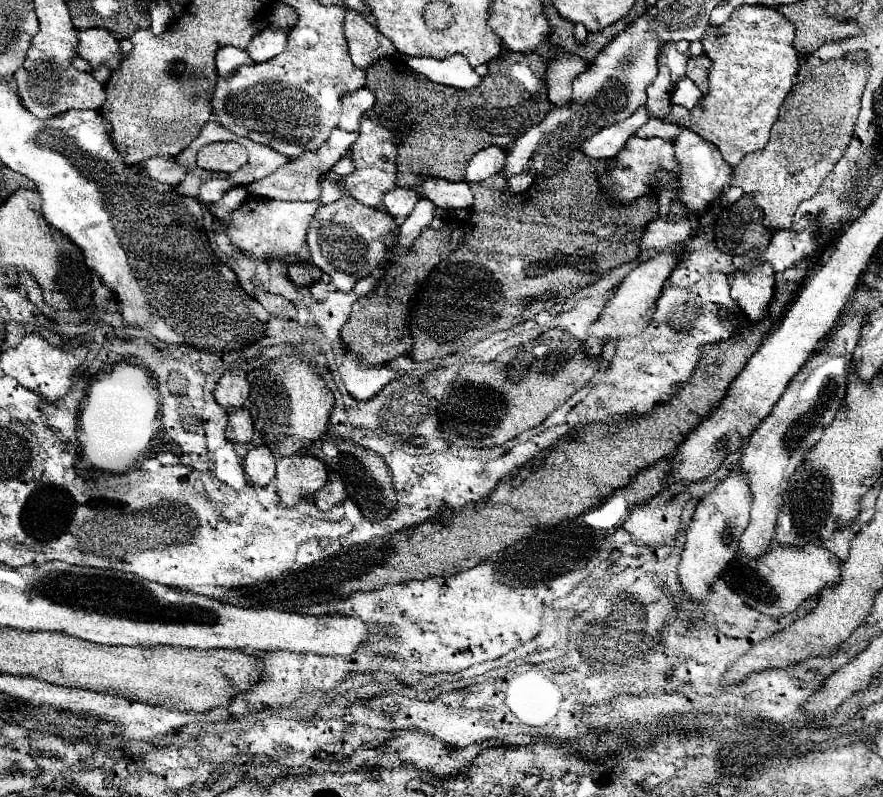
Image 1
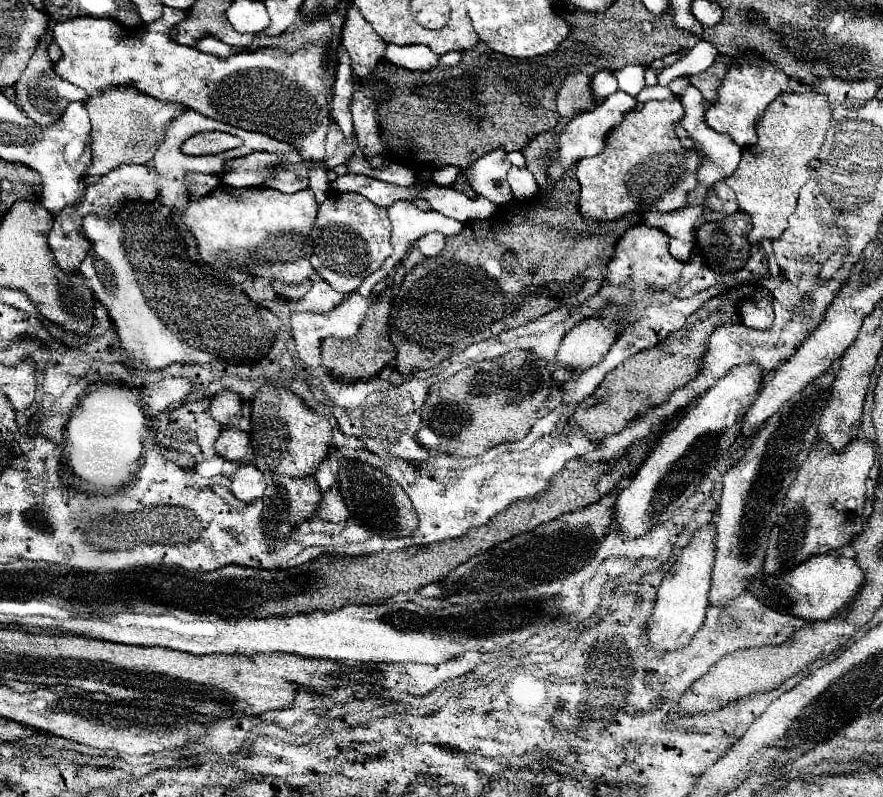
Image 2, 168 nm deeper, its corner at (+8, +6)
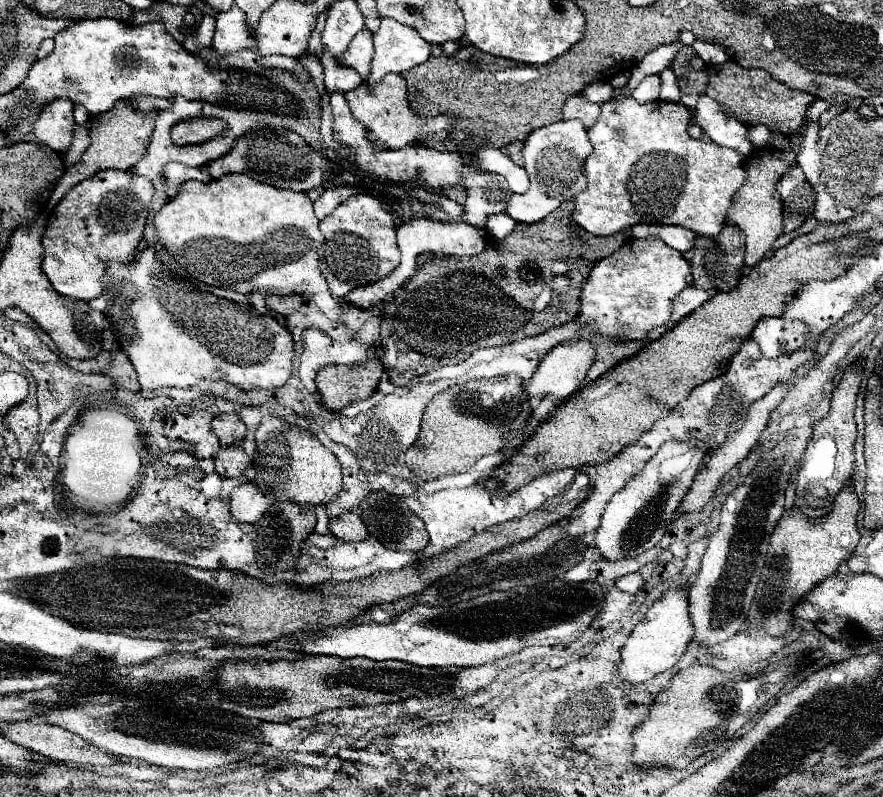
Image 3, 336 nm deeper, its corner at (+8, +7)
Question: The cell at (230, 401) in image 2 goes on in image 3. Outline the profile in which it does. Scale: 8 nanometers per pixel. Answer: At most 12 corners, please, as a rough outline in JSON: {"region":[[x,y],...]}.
{"region":[[237,414],[213,418],[221,446],[241,446],[247,426]]}

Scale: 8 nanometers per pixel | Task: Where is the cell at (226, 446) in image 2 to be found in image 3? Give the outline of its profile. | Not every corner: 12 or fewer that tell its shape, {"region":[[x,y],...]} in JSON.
{"region":[[241,446],[221,448],[215,472],[239,478],[251,464]]}

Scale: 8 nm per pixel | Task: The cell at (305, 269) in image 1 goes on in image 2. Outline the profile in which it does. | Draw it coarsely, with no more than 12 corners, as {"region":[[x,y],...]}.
{"region":[[313,281],[303,285],[273,283],[277,295],[289,301],[301,299],[311,289]]}

